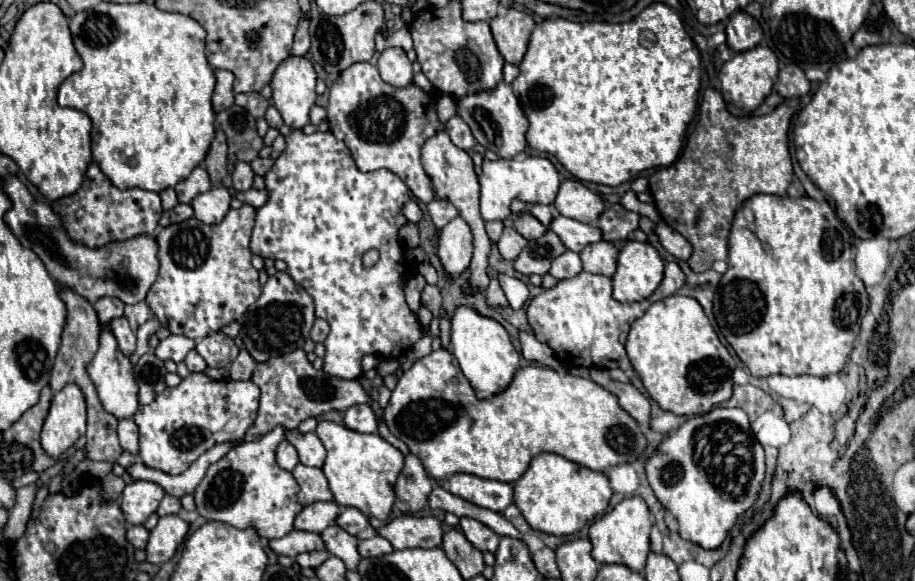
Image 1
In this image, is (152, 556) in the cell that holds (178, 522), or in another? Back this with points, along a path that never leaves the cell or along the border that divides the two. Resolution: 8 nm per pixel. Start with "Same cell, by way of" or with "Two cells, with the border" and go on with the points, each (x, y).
Same cell, by way of (157, 533)

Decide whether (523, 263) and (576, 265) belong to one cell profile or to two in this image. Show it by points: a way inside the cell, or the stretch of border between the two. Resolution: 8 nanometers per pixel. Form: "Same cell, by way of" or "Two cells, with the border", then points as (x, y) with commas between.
Two cells, with the border (549, 273), (554, 258), (557, 258), (558, 256), (560, 256), (560, 254), (563, 254), (567, 249)

